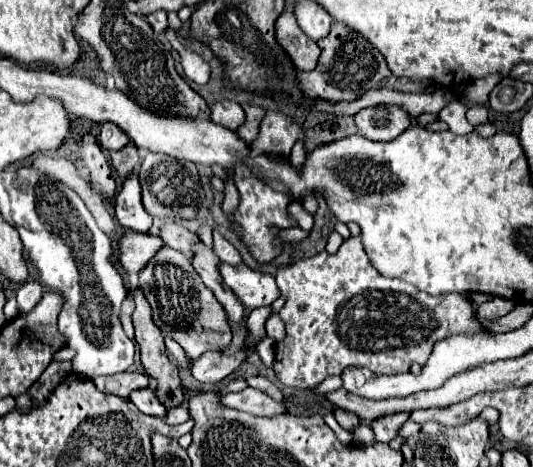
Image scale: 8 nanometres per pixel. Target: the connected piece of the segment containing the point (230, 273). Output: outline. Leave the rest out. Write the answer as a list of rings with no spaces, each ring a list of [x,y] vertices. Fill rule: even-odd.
[[[220,263],[220,273],[224,277],[224,283],[240,297],[240,301],[248,311],[270,305],[280,297],[276,279],[270,273],[264,273],[260,269],[250,269],[244,263],[242,265]]]

